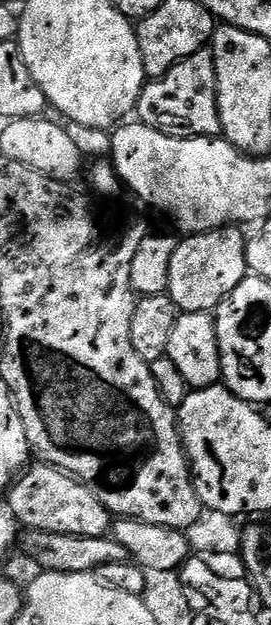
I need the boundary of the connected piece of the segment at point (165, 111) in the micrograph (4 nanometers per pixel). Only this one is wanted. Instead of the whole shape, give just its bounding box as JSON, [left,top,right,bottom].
[137,48,222,138]

